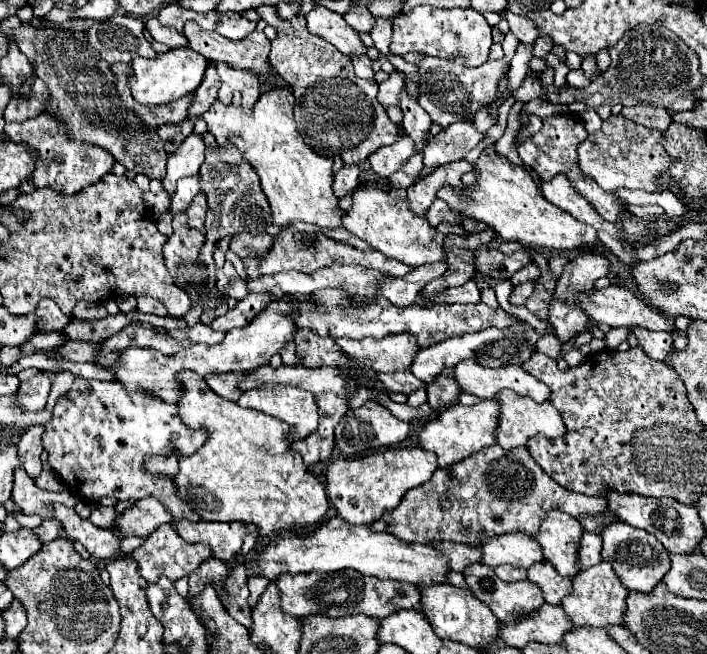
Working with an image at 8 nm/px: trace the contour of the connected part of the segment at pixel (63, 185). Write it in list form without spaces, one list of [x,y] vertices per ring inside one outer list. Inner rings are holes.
[[[38,115],[34,119],[22,121],[22,123],[6,123],[4,133],[12,141],[28,143],[32,149],[36,149],[40,153],[38,167],[32,175],[36,189],[50,187],[50,189],[58,191],[60,195],[74,195],[80,189],[102,179],[106,173],[112,171],[112,165],[114,165],[114,159],[110,157],[108,151],[104,151],[100,147],[92,147],[92,145],[74,143],[68,137],[64,137],[66,127],[62,127],[62,123],[56,123],[50,115]]]

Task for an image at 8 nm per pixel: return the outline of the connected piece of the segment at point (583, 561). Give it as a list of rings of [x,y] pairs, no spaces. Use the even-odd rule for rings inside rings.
[[[584,533],[580,539],[580,547],[578,547],[578,569],[586,569],[592,567],[596,563],[602,561],[600,557],[600,549],[602,549],[602,539],[596,533]]]

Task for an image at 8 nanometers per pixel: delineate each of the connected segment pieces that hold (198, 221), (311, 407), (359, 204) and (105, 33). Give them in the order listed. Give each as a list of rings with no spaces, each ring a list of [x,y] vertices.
[[[198,193],[198,195],[194,197],[194,201],[190,203],[188,211],[186,211],[186,213],[188,213],[188,225],[194,227],[194,229],[198,229],[198,231],[202,231],[202,233],[206,233],[206,227],[204,227],[206,207],[208,207],[208,203],[206,203],[206,195]]]
[[[292,385],[248,389],[240,395],[238,405],[278,417],[280,421],[288,421],[298,441],[318,427],[318,407],[314,397],[310,391],[302,391]]]
[[[376,181],[358,185],[352,191],[352,207],[342,215],[342,225],[352,235],[364,239],[372,249],[384,253],[390,259],[398,259],[410,267],[420,267],[432,261],[446,259],[444,255],[446,233],[462,233],[458,225],[450,223],[430,227],[426,217],[420,217],[410,209],[410,201],[406,197],[390,195],[388,191],[380,189]]]
[[[112,15],[108,19],[102,21],[92,21],[88,27],[88,41],[90,45],[100,51],[102,59],[106,59],[110,65],[112,63],[130,63],[134,57],[146,57],[146,59],[154,59],[156,51],[152,49],[152,45],[146,41],[144,33],[144,21],[138,17],[130,17],[130,15]]]

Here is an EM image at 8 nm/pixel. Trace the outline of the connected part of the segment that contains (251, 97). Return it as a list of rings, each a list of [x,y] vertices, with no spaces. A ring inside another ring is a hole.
[[[214,63],[220,75],[220,91],[218,91],[218,99],[222,103],[230,103],[232,95],[238,91],[242,93],[242,107],[246,107],[246,111],[250,111],[250,107],[258,101],[260,89],[262,89],[262,79],[252,75],[246,69],[232,69],[226,63]]]

